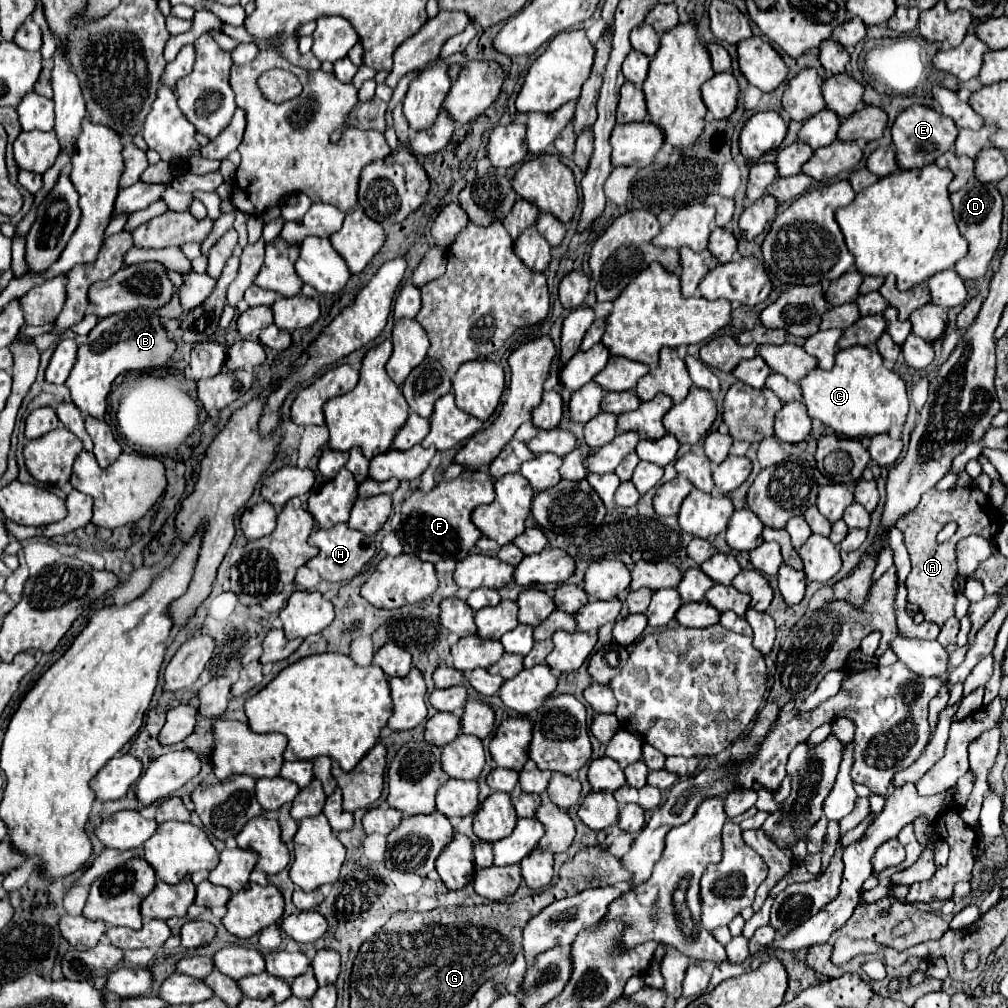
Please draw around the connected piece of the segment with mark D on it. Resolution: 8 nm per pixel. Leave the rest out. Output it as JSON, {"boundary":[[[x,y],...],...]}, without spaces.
{"boundary":[[[972,177],[960,191],[950,195],[950,201],[954,207],[954,217],[956,217],[958,229],[970,245],[968,255],[964,259],[960,259],[954,269],[962,279],[980,279],[986,273],[986,269],[1000,245],[1002,197],[994,183],[980,183],[976,177]]]}

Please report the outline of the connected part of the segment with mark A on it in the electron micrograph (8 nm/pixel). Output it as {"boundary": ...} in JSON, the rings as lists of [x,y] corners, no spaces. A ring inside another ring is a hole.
{"boundary":[[[936,487],[926,491],[914,511],[908,511],[896,521],[896,527],[904,533],[904,543],[912,559],[912,571],[906,579],[908,589],[908,603],[920,605],[920,613],[926,621],[932,621],[936,625],[942,625],[946,619],[954,615],[954,603],[956,603],[956,589],[954,579],[958,575],[956,567],[956,543],[962,537],[968,535],[980,535],[980,537],[994,537],[1000,527],[1000,517],[996,519],[996,511],[992,505],[988,505],[986,495],[976,487],[954,487],[948,491],[938,491]],[[946,523],[958,523],[956,535],[946,541],[938,543],[936,535],[938,529],[942,529]]]}

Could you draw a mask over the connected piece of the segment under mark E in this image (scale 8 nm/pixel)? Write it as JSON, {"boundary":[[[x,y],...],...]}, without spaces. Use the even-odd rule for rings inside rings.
{"boundary":[[[926,105],[908,107],[896,117],[894,127],[892,127],[892,139],[896,145],[896,159],[898,159],[900,169],[920,169],[924,165],[934,163],[936,157],[940,157],[942,153],[954,147],[956,137],[958,137],[956,123],[950,117]]]}

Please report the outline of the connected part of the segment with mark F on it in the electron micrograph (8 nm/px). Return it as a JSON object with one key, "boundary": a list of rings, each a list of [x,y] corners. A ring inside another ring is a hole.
{"boundary":[[[474,471],[468,475],[470,477],[466,479],[470,481],[464,481],[462,477],[446,483],[442,481],[430,493],[414,491],[402,503],[402,543],[406,553],[414,553],[422,561],[430,563],[438,563],[442,559],[460,561],[470,553],[470,549],[482,537],[470,515],[478,505],[490,503],[496,495],[494,485],[484,471]]]}

